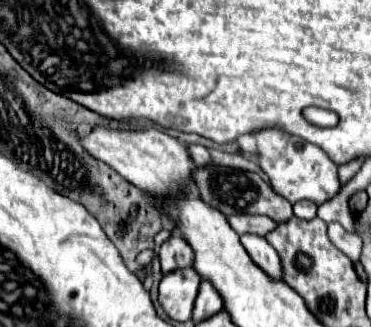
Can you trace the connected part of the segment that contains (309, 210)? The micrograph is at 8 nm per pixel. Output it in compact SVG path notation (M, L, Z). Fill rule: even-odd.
M297 202L297 204L293 206L293 212L295 212L297 218L305 218L305 220L309 220L309 218L315 218L317 204L315 204L315 202Z

